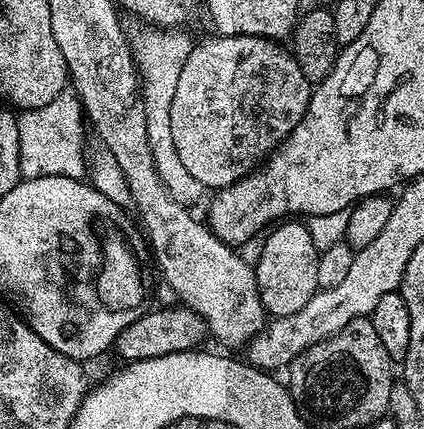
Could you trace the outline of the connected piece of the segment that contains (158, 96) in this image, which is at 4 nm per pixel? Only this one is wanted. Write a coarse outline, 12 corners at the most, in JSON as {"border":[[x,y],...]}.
{"border":[[178,27],[132,37],[162,184],[194,207],[204,190],[172,143],[172,94],[192,40]]}

